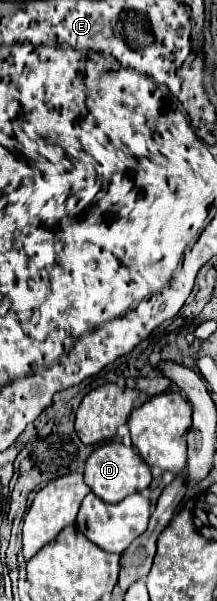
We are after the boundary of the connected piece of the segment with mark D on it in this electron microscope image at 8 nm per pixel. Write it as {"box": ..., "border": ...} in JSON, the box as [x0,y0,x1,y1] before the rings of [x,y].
{"box":[85,440,151,504],"border":[[[111,440],[111,442],[105,442],[99,448],[95,448],[91,452],[91,456],[87,458],[85,484],[101,500],[105,500],[109,504],[117,504],[123,498],[127,498],[127,496],[131,496],[135,492],[143,492],[145,488],[149,488],[149,484],[151,484],[151,470],[141,460],[141,456],[137,454],[135,448],[129,448],[129,446],[121,444],[121,442]]]}

